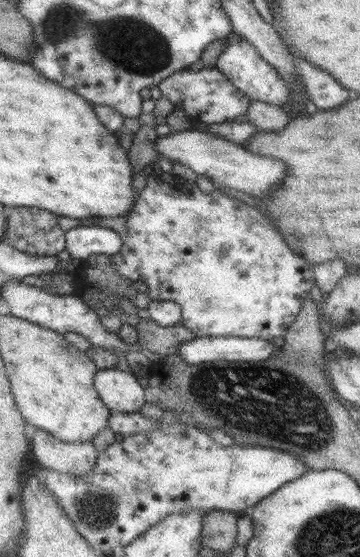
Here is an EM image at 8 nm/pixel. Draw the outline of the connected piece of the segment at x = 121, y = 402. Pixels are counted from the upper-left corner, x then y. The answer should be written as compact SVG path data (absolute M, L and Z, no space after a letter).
M118 368L96 370L93 386L100 401L110 412L138 412L145 402L143 388L131 372Z

